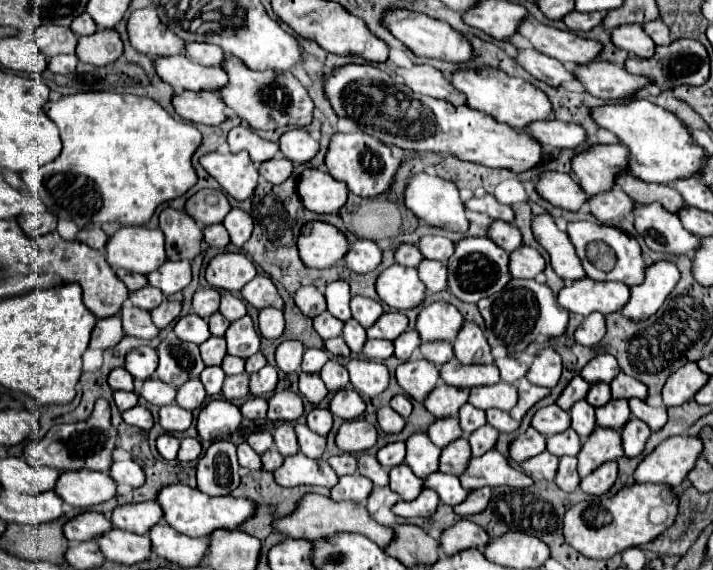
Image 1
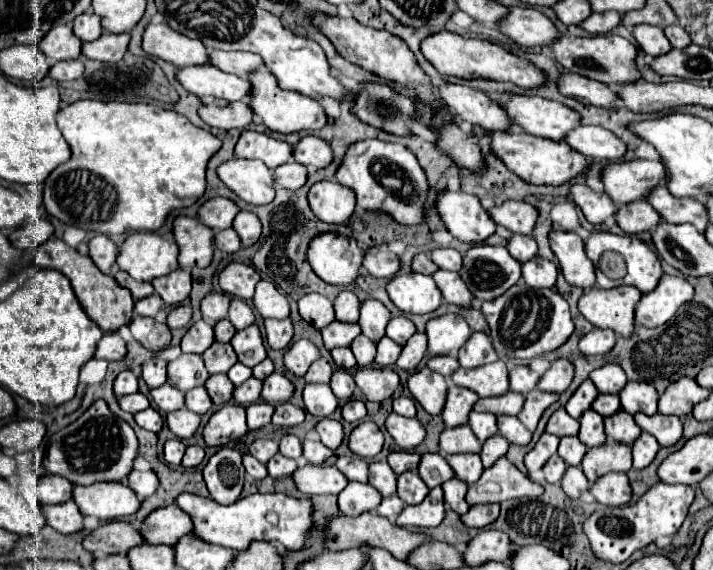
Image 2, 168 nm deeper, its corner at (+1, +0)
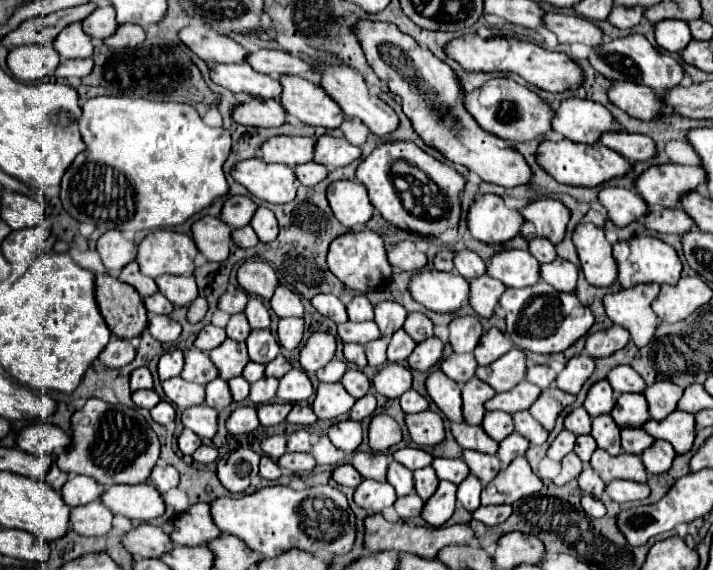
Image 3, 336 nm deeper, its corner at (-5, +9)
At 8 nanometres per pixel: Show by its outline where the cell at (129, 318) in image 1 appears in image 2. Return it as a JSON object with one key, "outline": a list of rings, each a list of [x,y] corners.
{"outline":[[[134,316],[130,322],[130,332],[144,348],[152,352],[160,352],[170,344],[170,328],[154,318]]]}

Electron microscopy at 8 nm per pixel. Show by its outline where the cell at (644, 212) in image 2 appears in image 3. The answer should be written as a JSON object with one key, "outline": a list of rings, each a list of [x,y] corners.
{"outline":[[[660,207],[660,211],[648,211],[648,215],[644,217],[644,227],[660,233],[684,235],[686,231],[690,231],[692,225],[694,221],[680,207],[674,207],[674,209]]]}

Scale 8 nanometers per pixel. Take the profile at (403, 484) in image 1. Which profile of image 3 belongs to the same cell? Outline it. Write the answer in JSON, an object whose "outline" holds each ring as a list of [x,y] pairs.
{"outline":[[[424,467],[424,469],[414,471],[414,489],[424,501],[434,495],[436,487],[438,487],[438,477],[432,467]]]}

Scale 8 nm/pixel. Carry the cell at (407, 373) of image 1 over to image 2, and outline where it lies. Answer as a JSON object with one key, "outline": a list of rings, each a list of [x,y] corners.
{"outline":[[[418,368],[416,372],[410,374],[408,388],[414,400],[418,400],[428,414],[440,416],[448,392],[448,384],[444,376],[432,372],[430,368]]]}

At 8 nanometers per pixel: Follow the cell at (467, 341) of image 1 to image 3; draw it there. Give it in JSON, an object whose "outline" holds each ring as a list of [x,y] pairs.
{"outline":[[[496,327],[482,333],[482,339],[478,341],[478,347],[474,349],[474,357],[480,365],[488,365],[508,353],[512,349],[512,341]]]}

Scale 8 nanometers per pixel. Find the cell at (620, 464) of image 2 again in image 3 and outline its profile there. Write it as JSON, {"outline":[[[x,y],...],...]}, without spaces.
{"outline":[[[596,449],[590,459],[592,469],[608,483],[612,479],[630,479],[630,481],[646,481],[646,469],[638,455],[620,453],[612,457],[608,451]]]}

